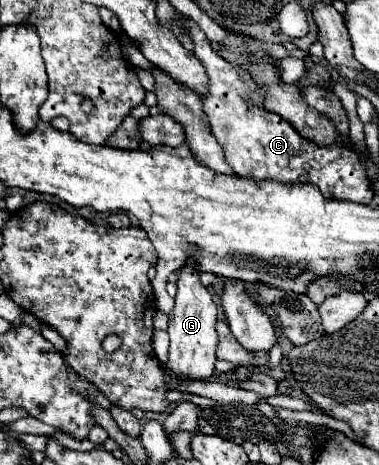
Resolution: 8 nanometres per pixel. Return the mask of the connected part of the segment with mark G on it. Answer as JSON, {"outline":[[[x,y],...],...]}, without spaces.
{"outline":[[[186,262],[186,266],[180,270],[176,286],[178,286],[176,306],[170,312],[170,324],[168,324],[170,354],[166,366],[170,366],[170,370],[174,370],[174,374],[178,376],[206,380],[214,374],[216,346],[218,346],[218,334],[216,334],[218,308],[208,288],[200,282],[200,270],[196,268],[194,262]]]}

